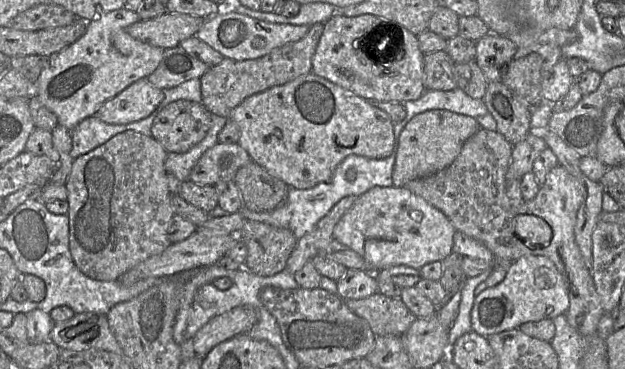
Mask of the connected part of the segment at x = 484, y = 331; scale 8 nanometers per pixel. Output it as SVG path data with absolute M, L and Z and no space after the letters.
M526 255L508 264L502 282L475 297L471 310L472 330L488 337L520 327L527 322L554 319L569 308L567 283L554 263L545 256Z

